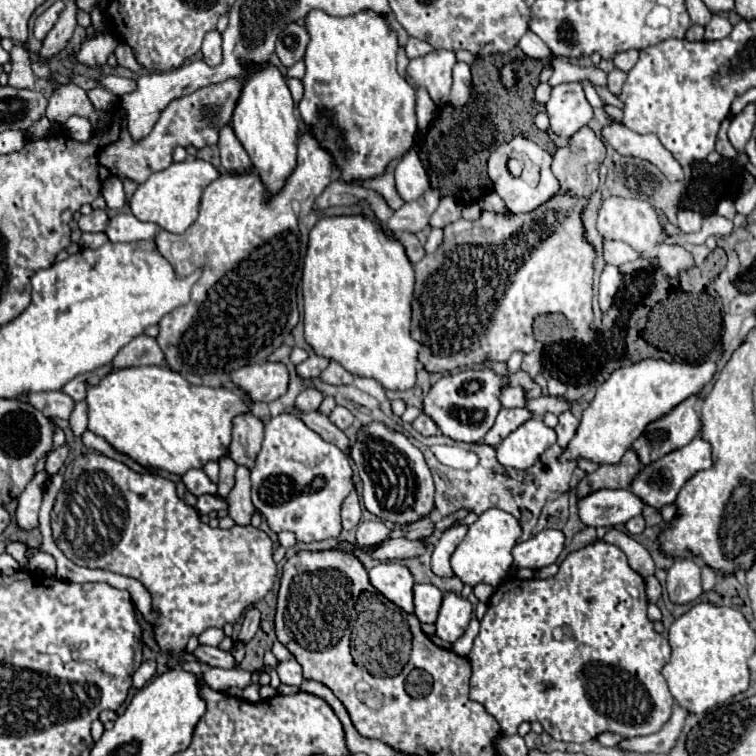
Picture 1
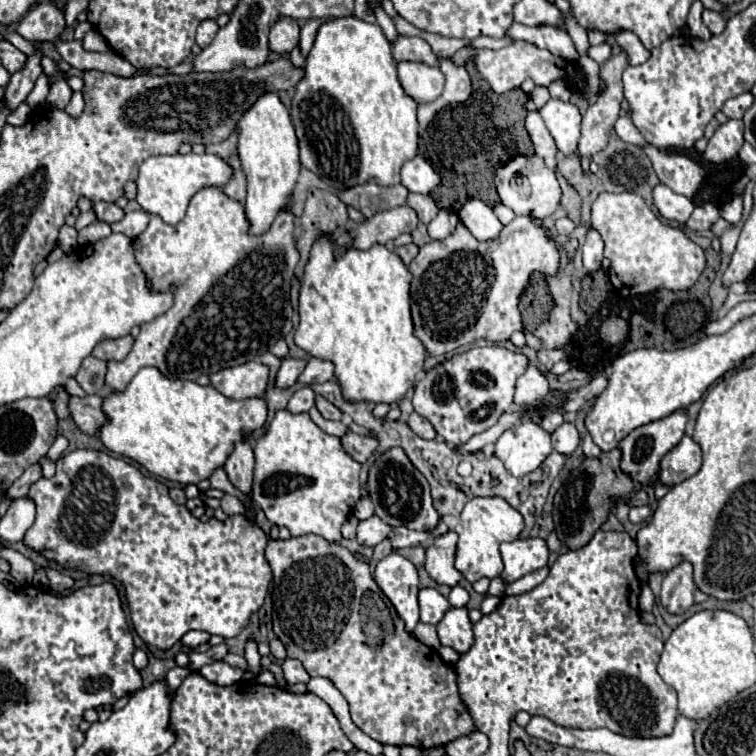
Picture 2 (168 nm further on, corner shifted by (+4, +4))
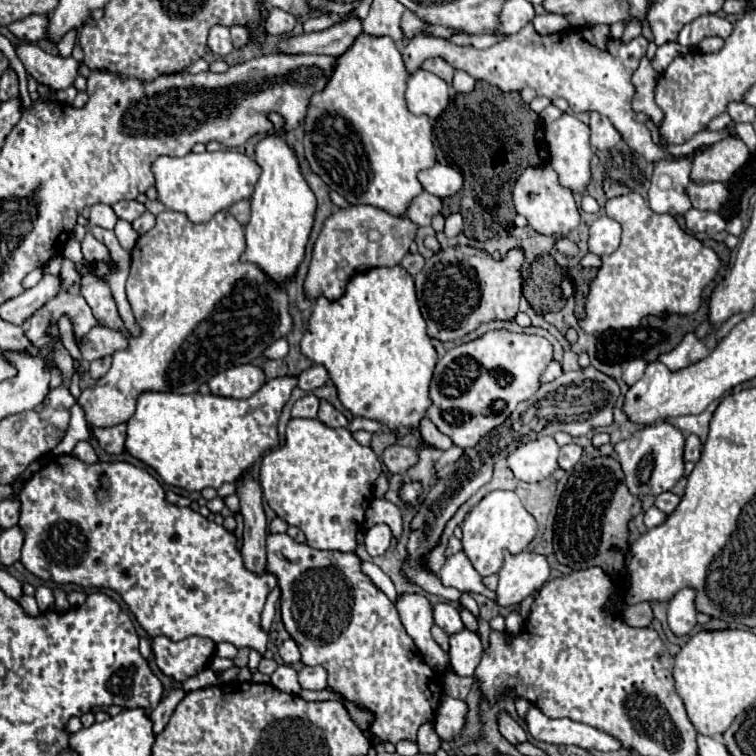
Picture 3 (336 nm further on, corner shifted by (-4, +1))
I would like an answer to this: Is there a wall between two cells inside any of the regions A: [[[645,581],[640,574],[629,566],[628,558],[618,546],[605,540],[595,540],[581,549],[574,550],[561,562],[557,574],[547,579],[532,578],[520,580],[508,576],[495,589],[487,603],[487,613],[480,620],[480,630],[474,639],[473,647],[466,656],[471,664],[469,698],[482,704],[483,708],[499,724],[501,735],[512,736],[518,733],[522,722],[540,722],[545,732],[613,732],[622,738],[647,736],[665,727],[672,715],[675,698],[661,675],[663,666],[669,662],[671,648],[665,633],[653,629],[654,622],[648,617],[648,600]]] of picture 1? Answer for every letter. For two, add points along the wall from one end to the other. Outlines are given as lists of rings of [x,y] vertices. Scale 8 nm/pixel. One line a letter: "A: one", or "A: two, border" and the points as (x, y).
A: one

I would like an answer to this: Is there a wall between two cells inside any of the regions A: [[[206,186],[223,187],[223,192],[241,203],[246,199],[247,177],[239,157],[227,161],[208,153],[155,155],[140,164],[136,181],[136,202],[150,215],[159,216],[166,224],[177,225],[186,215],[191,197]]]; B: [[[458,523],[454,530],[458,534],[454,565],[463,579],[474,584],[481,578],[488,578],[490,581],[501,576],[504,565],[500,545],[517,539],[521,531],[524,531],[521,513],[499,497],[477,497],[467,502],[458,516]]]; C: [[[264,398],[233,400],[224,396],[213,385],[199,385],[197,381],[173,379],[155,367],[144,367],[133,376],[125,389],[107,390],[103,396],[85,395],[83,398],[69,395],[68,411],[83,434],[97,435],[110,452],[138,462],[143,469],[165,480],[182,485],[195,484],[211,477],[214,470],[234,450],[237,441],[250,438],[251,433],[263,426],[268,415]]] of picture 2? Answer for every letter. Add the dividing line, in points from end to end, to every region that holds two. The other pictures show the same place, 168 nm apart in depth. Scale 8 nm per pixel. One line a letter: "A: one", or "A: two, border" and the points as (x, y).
A: two, border (226, 161), (232, 170), (232, 174), (223, 187)
B: one
C: two, border (102, 396), (102, 421), (97, 427), (97, 434)

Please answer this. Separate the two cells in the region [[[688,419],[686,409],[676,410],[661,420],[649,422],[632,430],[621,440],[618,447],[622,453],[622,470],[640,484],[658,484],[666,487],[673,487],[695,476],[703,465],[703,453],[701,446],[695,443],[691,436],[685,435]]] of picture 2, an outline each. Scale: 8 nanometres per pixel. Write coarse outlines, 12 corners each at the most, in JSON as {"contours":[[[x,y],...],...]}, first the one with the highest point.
{"contours":[[[686,409],[632,430],[622,470],[655,484],[661,458],[683,439]],[[684,435],[661,458],[655,484],[673,487],[695,476],[701,446]]]}

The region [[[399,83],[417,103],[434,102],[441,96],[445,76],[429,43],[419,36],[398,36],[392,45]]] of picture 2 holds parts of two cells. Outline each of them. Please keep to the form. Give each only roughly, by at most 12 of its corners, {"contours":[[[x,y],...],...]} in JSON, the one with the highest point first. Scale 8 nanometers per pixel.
{"contours":[[[398,36],[396,63],[438,65],[429,43],[419,36]],[[402,61],[399,83],[417,103],[434,102],[446,80],[439,65]]]}

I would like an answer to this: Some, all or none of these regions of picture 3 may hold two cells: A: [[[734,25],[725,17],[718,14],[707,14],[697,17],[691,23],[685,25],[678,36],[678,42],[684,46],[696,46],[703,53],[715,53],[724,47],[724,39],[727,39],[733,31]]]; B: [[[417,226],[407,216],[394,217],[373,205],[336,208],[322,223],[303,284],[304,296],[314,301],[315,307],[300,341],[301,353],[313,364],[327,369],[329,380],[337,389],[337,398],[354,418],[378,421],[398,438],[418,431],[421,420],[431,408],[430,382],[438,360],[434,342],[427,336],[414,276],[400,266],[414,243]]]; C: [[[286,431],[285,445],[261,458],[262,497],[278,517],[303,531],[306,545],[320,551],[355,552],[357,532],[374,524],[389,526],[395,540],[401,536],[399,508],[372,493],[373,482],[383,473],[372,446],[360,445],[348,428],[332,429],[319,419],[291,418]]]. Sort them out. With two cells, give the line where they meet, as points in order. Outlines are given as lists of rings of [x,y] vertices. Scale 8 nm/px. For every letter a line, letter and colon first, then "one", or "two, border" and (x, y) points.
A: two, border (723, 40), (716, 35), (712, 35), (704, 38), (697, 46)
B: two, border (399, 266), (378, 266), (355, 274), (336, 300), (328, 300), (321, 295), (313, 300)
C: two, border (374, 498), (364, 512), (364, 520), (361, 526), (363, 529)

